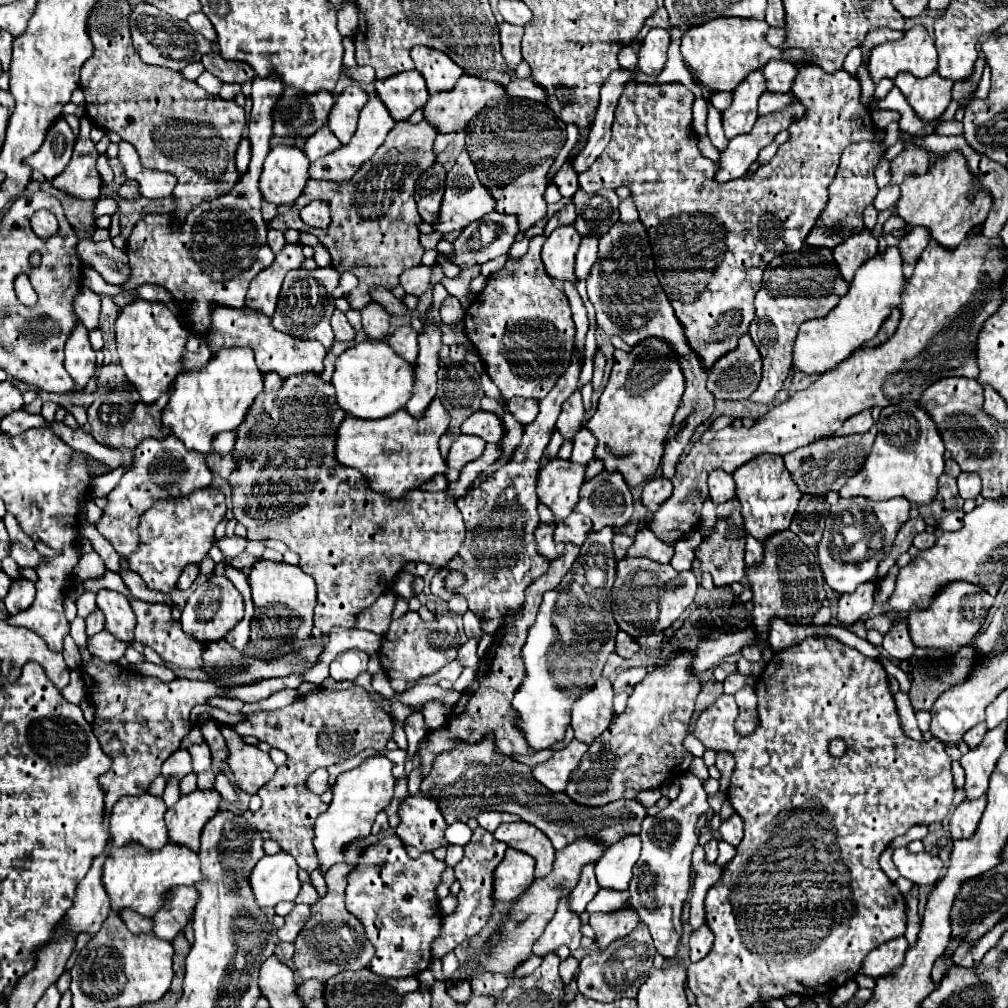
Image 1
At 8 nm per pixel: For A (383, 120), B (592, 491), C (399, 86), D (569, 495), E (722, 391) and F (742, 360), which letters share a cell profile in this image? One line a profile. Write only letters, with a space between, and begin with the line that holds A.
A
B
C
D
E F

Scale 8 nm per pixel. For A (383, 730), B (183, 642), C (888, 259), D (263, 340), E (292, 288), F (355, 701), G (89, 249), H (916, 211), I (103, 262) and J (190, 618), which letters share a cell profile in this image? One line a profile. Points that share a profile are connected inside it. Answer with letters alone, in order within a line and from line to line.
A F
B
C
D
E
G I
H
J

